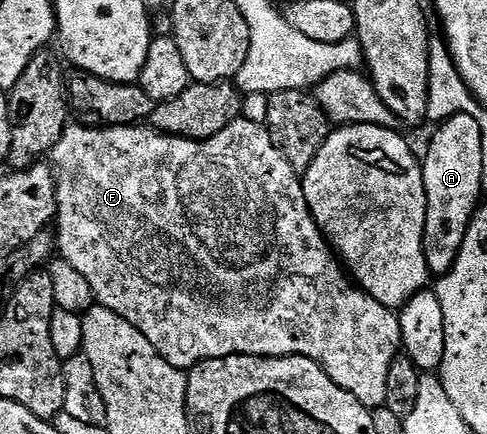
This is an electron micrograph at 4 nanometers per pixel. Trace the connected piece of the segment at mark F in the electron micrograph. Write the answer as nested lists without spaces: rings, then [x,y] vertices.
[[[245,119],[233,121],[228,127],[224,127],[224,131],[220,131],[220,135],[216,135],[207,141],[189,141],[183,137],[169,137],[166,133],[159,133],[153,127],[139,127],[136,125],[107,125],[105,127],[95,127],[92,125],[79,125],[77,123],[67,124],[66,133],[60,139],[60,143],[56,143],[56,147],[48,154],[49,164],[52,166],[55,177],[58,178],[58,216],[56,218],[56,249],[60,254],[61,260],[66,261],[72,267],[76,267],[76,271],[80,271],[80,275],[84,275],[84,279],[88,279],[88,283],[94,292],[94,300],[99,305],[103,305],[105,309],[110,309],[116,315],[120,315],[128,323],[132,323],[132,327],[136,327],[148,339],[148,343],[152,343],[152,347],[156,347],[156,351],[167,361],[172,363],[172,367],[189,371],[194,366],[199,365],[201,361],[211,361],[212,359],[220,359],[221,357],[307,357],[327,373],[337,385],[344,391],[348,391],[352,395],[356,395],[356,399],[364,408],[371,411],[383,408],[386,404],[386,392],[388,391],[388,367],[392,367],[392,363],[400,356],[402,349],[402,332],[400,331],[400,323],[398,322],[398,313],[395,310],[384,307],[380,303],[376,303],[376,299],[372,299],[372,295],[368,295],[361,287],[355,287],[351,278],[348,276],[347,270],[340,264],[339,258],[333,249],[330,248],[322,232],[318,229],[314,217],[310,214],[310,208],[306,202],[306,196],[302,190],[300,174],[292,167],[292,163],[288,163],[288,159],[284,159],[284,155],[272,143],[270,131],[265,125],[257,125]]]

